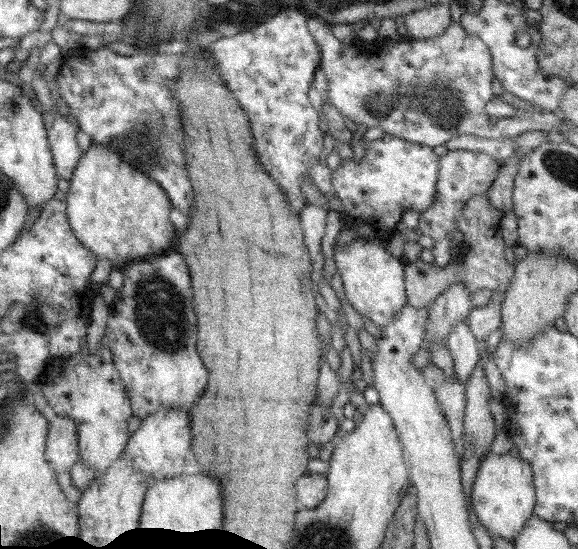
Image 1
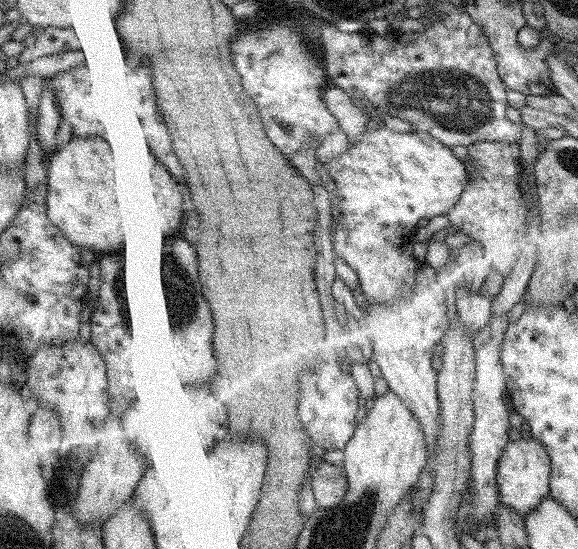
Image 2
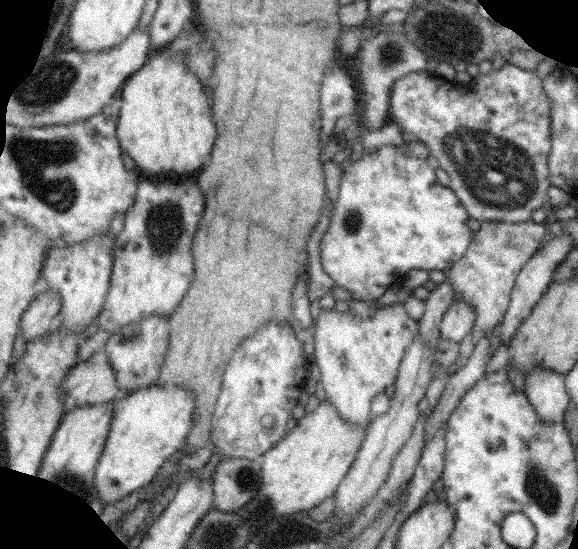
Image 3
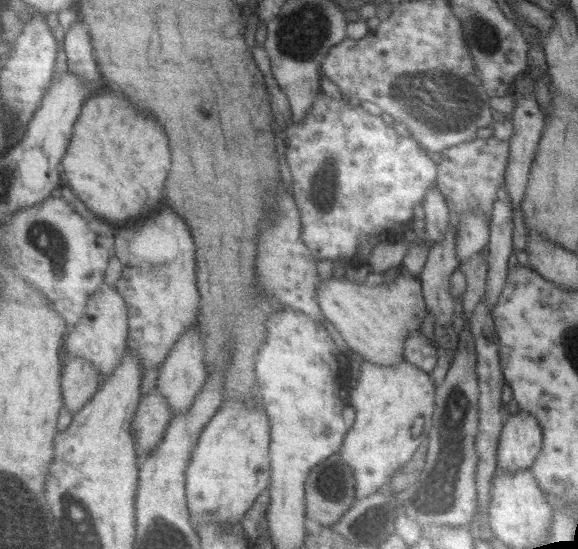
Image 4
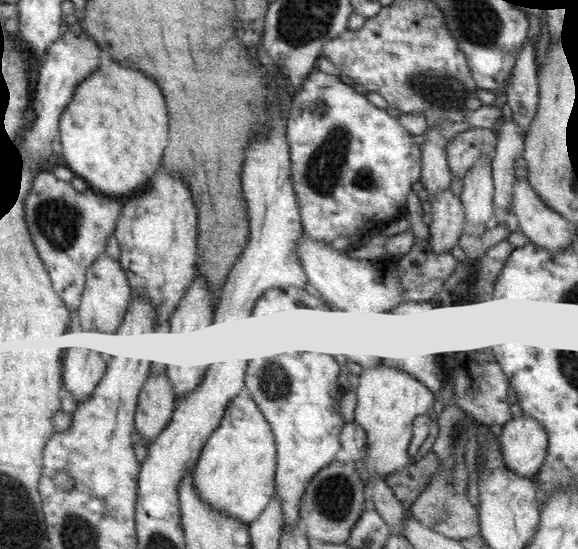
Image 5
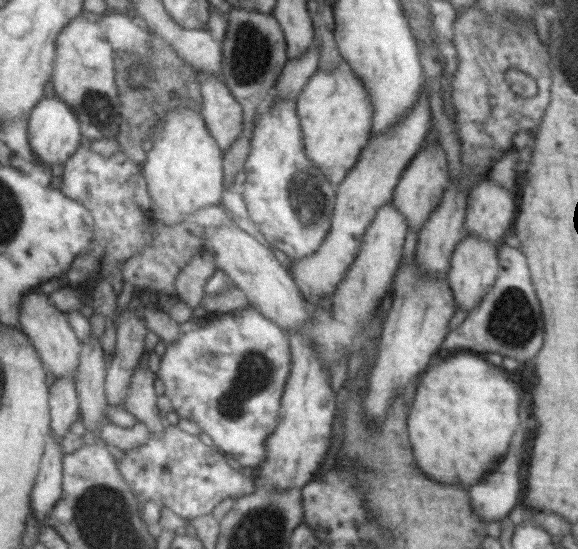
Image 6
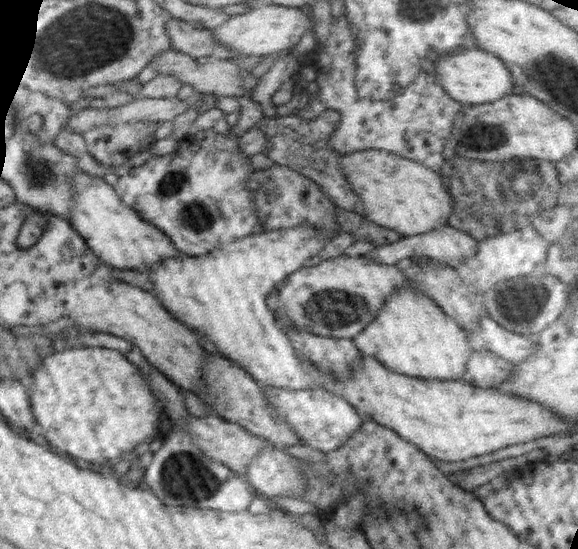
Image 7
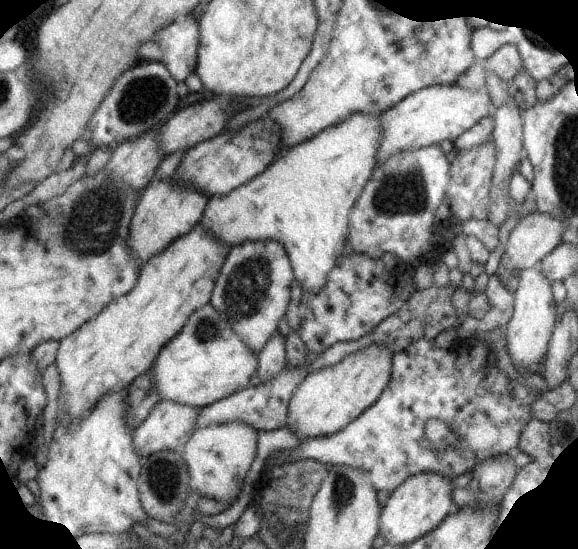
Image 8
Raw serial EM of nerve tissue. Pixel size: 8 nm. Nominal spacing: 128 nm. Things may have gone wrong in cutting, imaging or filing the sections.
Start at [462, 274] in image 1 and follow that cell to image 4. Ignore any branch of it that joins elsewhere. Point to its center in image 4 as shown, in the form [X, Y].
[469, 175]

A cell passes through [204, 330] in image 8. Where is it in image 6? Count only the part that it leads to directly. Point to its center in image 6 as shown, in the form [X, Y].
[334, 113]

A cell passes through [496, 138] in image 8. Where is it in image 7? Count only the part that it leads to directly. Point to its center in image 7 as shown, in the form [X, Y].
[159, 110]

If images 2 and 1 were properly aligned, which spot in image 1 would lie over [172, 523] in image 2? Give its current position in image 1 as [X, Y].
[193, 519]

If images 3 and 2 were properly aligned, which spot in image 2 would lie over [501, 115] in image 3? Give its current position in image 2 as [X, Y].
[435, 45]

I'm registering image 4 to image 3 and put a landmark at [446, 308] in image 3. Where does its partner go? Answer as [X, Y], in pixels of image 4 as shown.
[447, 247]

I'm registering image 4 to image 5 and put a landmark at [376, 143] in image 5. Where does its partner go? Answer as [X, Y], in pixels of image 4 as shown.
[376, 154]

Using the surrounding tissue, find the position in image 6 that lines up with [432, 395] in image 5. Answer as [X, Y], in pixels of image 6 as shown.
[148, 169]

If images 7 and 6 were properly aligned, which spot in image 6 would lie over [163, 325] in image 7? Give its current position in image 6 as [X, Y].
[371, 383]

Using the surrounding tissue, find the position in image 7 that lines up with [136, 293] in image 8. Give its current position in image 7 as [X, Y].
[365, 408]

